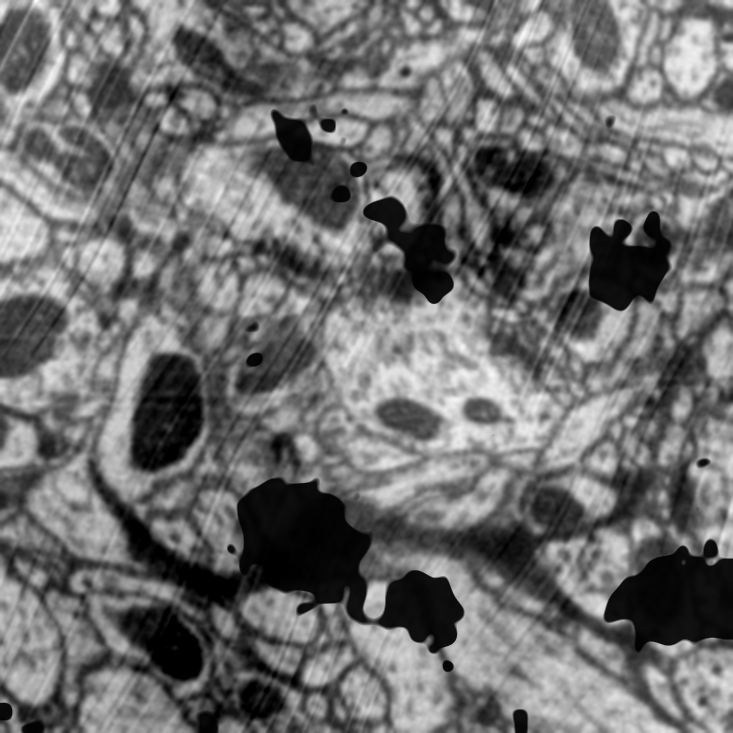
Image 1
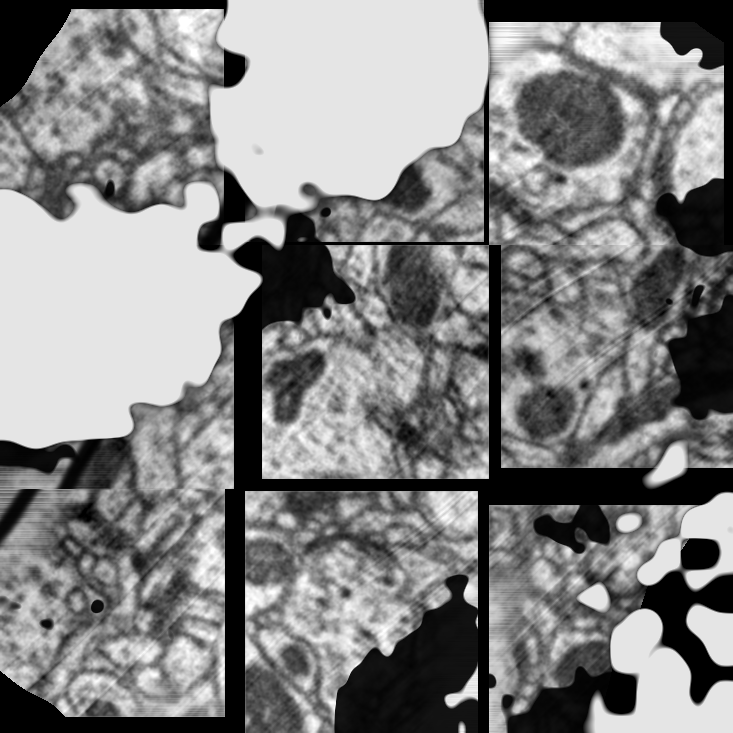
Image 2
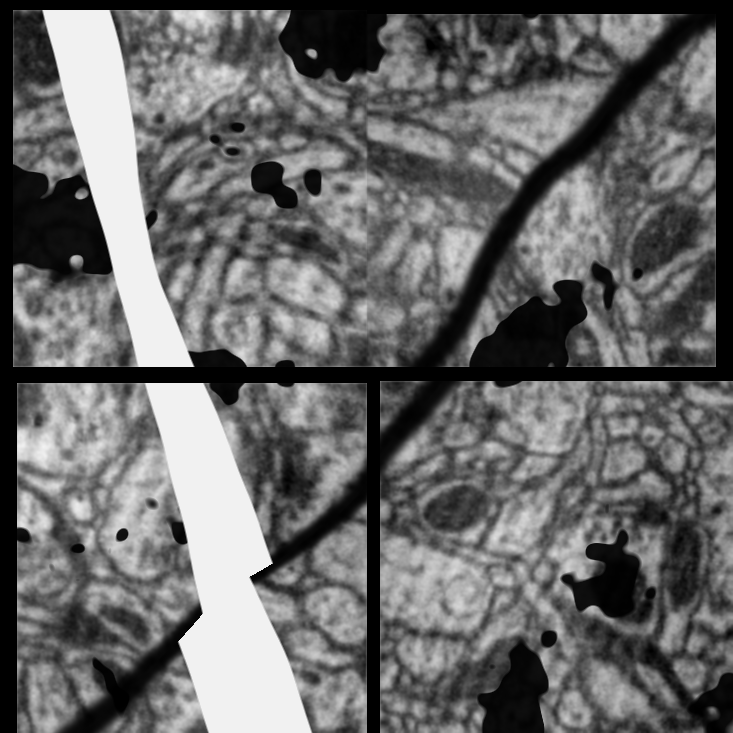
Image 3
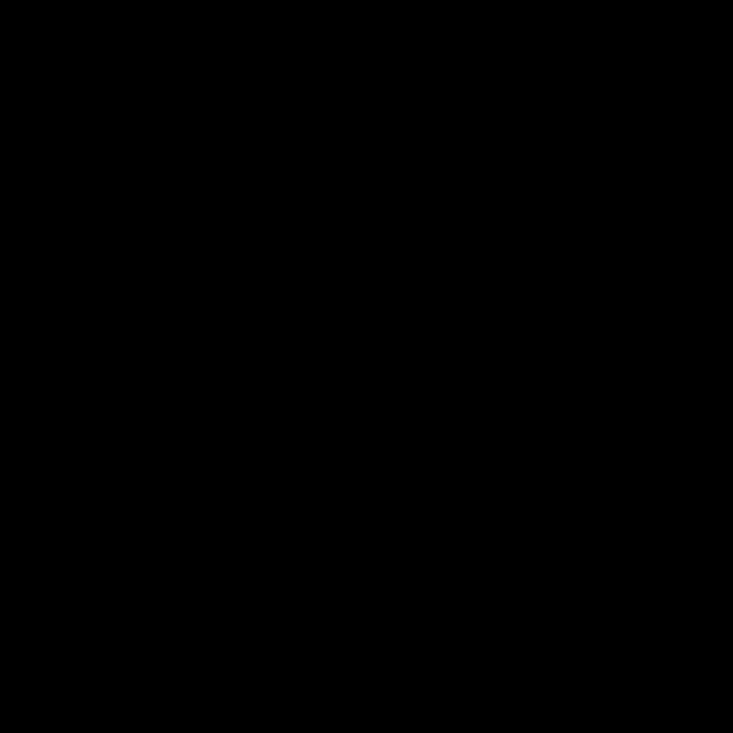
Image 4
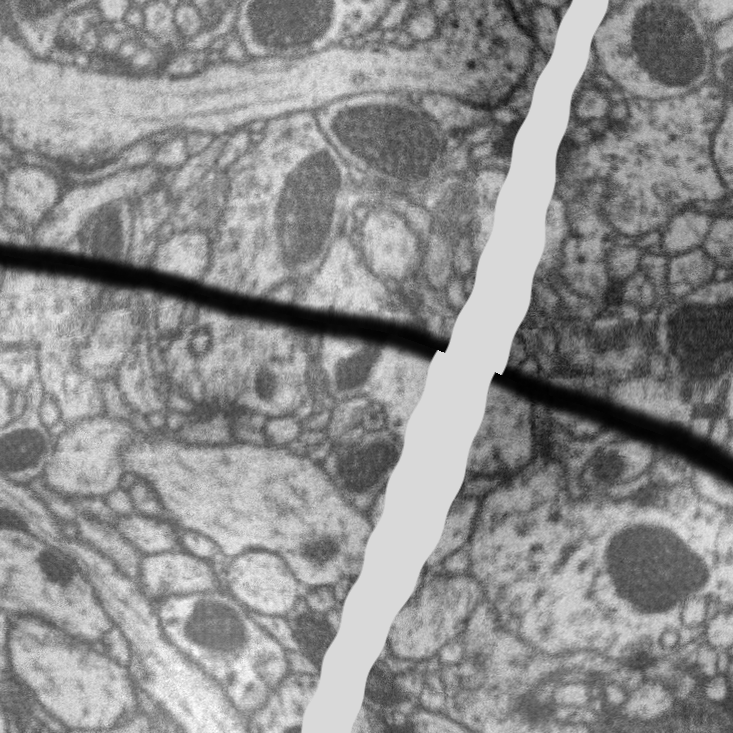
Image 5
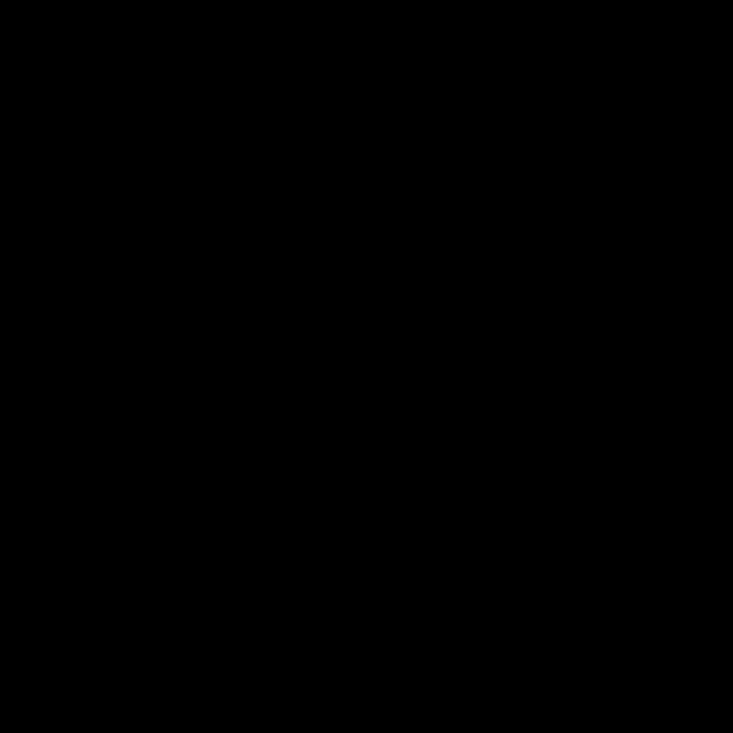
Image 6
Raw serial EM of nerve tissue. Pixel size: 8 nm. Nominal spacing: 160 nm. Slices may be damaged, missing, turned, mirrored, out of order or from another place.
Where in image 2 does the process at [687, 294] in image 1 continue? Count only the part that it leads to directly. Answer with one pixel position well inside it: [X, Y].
[186, 661]

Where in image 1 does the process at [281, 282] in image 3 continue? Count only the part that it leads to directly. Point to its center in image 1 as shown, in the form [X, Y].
[261, 293]

